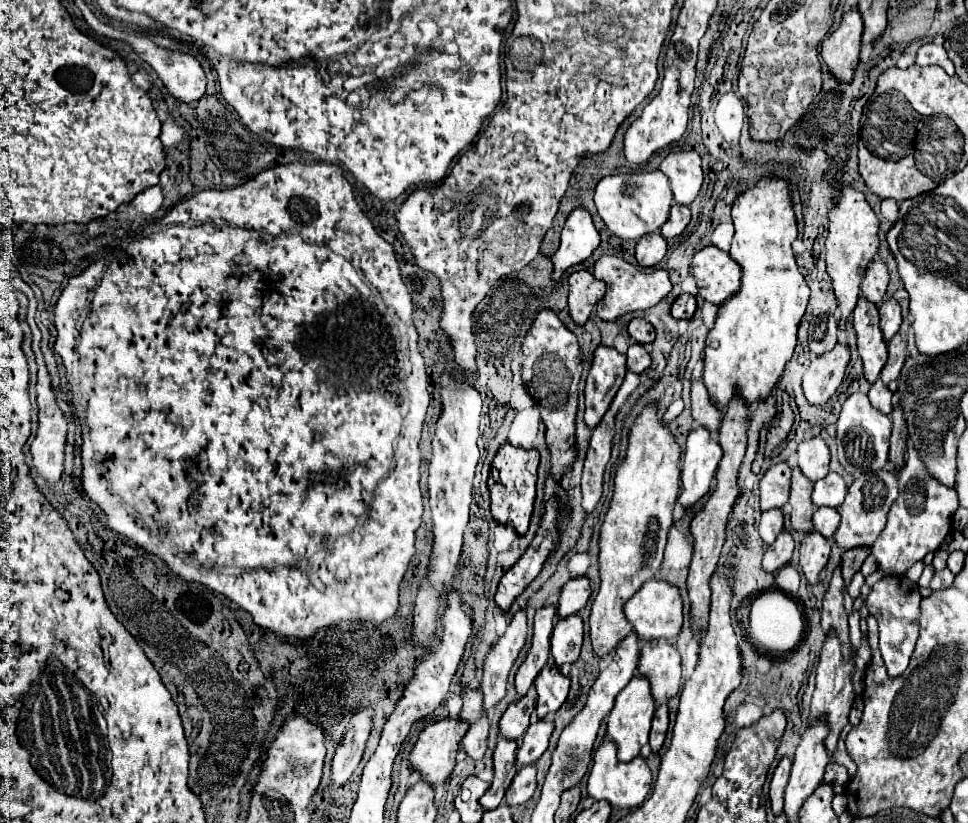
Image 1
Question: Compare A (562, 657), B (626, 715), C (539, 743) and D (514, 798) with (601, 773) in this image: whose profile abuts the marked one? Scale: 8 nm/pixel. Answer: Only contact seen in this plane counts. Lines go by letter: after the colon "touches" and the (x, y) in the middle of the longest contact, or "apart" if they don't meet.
A: apart
B: touches (616, 752)
C: apart
D: apart

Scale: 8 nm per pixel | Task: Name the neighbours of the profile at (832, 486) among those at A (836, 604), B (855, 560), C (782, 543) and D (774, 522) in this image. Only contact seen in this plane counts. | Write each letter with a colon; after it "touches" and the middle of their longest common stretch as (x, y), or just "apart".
A: apart
B: apart
C: apart
D: apart

